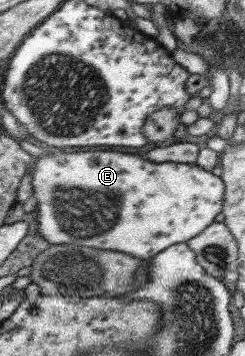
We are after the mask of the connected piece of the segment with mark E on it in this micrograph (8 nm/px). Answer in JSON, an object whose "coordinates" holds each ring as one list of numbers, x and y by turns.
{"coordinates":[[75,152,41,155,32,166,32,188,34,189,34,197,38,202,36,211,39,213,39,233,51,245,73,244,100,250,115,250,125,252,141,260,156,257,157,254,169,249,171,246,188,243,193,238,199,237,203,231,207,231,209,226,213,225,213,219,217,214,222,212,222,205,225,201,224,183,213,171,205,170,197,163,156,163,148,161,139,152,137,154,121,154,121,152]]}

